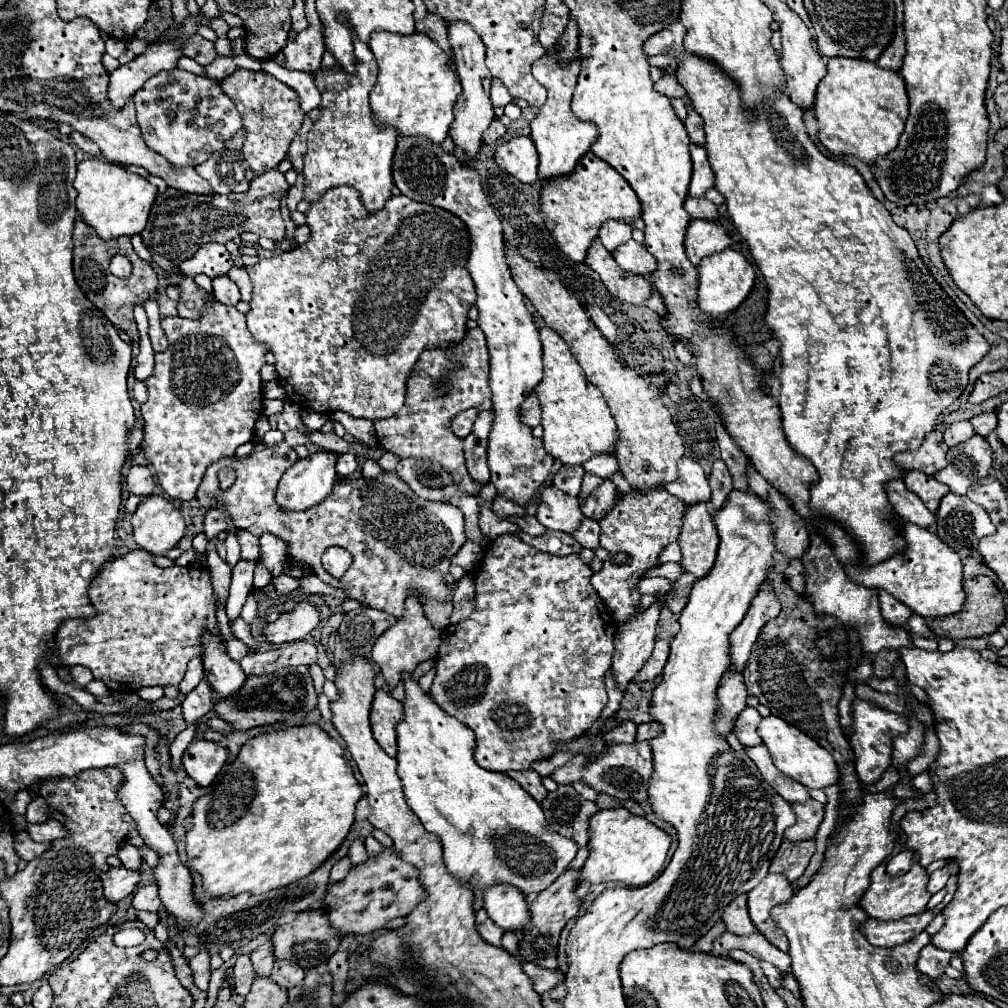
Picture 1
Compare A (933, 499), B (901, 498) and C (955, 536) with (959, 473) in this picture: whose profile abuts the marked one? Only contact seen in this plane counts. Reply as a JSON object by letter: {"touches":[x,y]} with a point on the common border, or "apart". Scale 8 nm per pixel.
{"A":{"touches":[942,482]},"B":"apart","C":{"touches":[957,493]}}

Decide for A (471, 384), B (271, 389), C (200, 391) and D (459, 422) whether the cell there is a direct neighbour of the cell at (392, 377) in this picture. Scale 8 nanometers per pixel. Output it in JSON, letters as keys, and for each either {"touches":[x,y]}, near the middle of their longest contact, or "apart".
{"A":{"touches":[411,370]},"B":{"touches":[283,389]},"C":{"touches":[254,338]},"D":"apart"}

